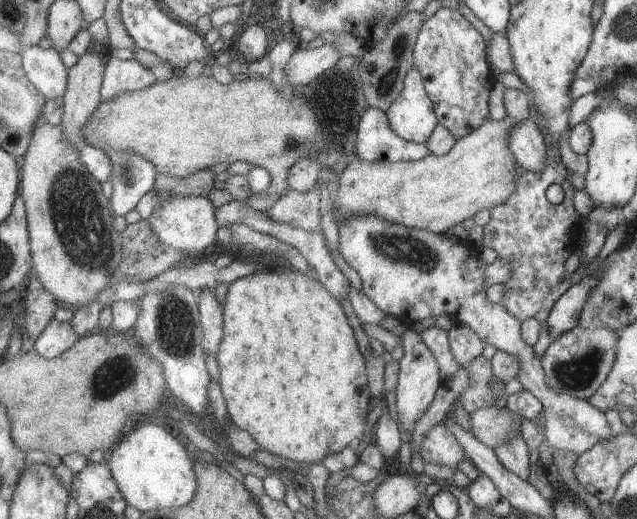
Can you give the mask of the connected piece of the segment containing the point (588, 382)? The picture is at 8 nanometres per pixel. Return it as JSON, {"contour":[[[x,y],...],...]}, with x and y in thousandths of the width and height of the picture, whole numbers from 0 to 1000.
{"contour":[[[906,628],[890,642],[881,644],[867,655],[848,692],[859,744],[871,755],[893,759],[898,767],[923,769],[929,765],[934,751],[939,751],[940,744],[947,740],[962,705],[965,659],[969,659],[965,636],[956,632],[920,636]]]}

